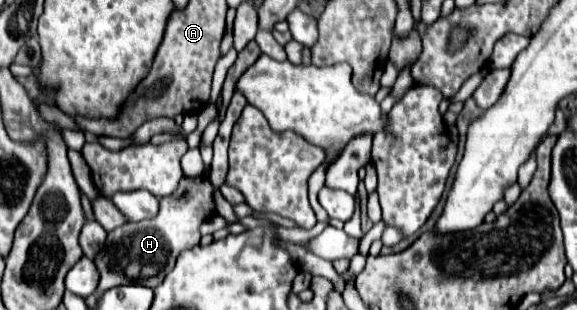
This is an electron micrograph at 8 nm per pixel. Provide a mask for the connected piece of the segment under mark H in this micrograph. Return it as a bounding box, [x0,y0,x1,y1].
[95,175,215,293]

